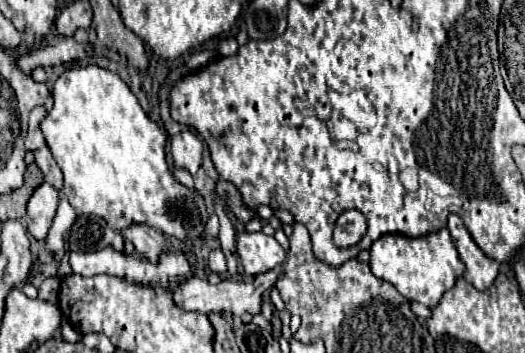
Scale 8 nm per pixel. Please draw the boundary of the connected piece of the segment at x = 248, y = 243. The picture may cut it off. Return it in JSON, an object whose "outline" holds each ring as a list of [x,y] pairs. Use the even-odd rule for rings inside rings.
{"outline":[[[263,231],[237,233],[237,253],[247,275],[259,275],[269,269],[275,269],[287,257],[275,237],[269,237]]]}

